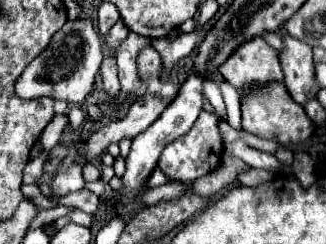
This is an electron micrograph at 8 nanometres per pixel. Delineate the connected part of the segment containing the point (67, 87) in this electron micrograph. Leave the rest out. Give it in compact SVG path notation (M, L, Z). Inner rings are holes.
M75 19L67 21L51 39L49 47L27 65L23 75L17 79L17 95L27 97L43 97L49 95L53 99L61 99L67 103L83 103L93 89L95 75L103 61L103 41L93 27L91 19Z

